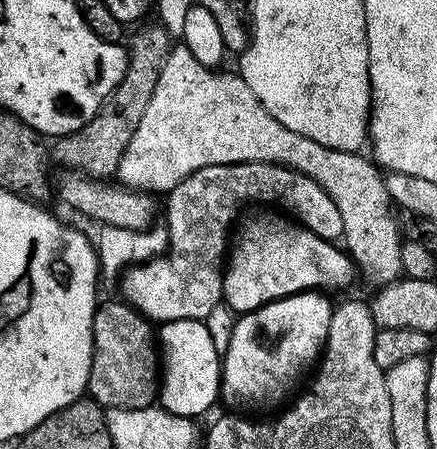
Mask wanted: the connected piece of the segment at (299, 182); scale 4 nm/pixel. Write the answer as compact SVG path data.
M231 163L203 167L190 173L190 177L186 177L186 181L182 181L173 191L167 192L166 199L168 199L167 251L155 259L148 260L147 263L138 263L129 267L118 283L121 293L124 294L121 295L123 302L139 311L145 319L160 325L183 319L207 320L208 314L216 306L221 306L224 298L226 252L230 247L228 230L231 229L232 222L234 222L233 227L237 222L236 214L239 213L240 207L246 206L248 202L256 203L259 199L280 199L281 205L285 207L283 210L307 231L312 231L318 237L329 241L339 240L344 234L342 213L338 213L338 205L330 201L326 189L322 189L318 181L310 181L310 177L291 171L289 167L279 167L277 163Z

